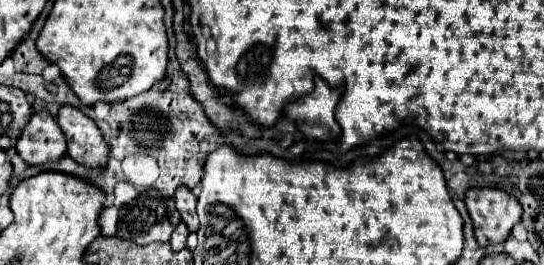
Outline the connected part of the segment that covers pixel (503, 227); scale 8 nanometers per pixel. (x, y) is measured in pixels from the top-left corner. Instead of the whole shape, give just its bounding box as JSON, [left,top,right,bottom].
[464,188,522,246]

